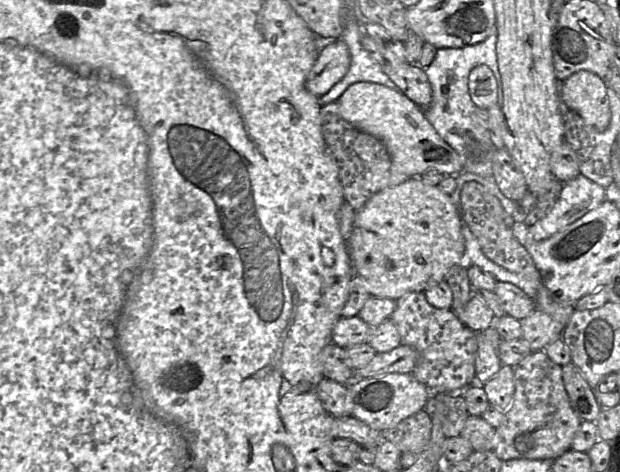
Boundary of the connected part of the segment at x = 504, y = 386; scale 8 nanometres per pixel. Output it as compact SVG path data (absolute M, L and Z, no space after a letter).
M502 365L498 373L482 385L489 403L506 412L513 403L515 384L513 367Z

